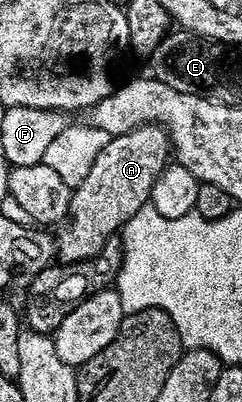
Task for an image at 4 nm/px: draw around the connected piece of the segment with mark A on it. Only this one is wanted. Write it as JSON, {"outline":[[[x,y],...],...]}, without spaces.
{"outline":[[[141,124],[124,134],[109,137],[86,180],[72,191],[68,216],[62,223],[64,231],[54,242],[59,261],[75,264],[95,258],[125,222],[129,222],[143,206],[149,205],[155,181],[169,162],[170,135],[163,125]]]}

